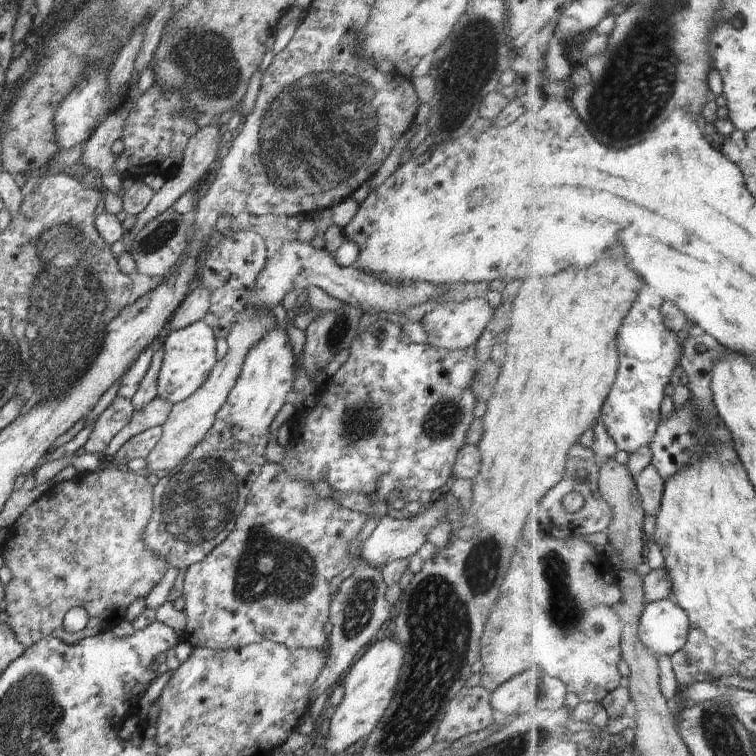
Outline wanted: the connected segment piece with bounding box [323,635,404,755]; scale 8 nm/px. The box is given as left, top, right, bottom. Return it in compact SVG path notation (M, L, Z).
M391 635L384 640L374 640L364 655L357 658L356 662L352 664L348 674L345 674L342 702L338 704L334 714L330 716L328 733L323 736L323 746L328 755L338 754L352 748L352 744L361 738L366 738L374 730L374 726L378 724L386 706L394 697L403 661L404 648Z

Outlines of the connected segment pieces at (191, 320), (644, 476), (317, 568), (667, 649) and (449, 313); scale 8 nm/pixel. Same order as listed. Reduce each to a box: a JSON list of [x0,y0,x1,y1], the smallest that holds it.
[[164,283,210,332],[637,462,666,516],[180,462,367,650],[640,599,692,656],[420,297,493,350]]

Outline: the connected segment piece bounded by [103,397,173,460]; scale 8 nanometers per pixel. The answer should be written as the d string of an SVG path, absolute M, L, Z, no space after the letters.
M156 397L144 408L132 412L130 422L112 438L108 448L104 450L103 457L110 459L130 439L153 427L162 427L170 415L173 404Z

